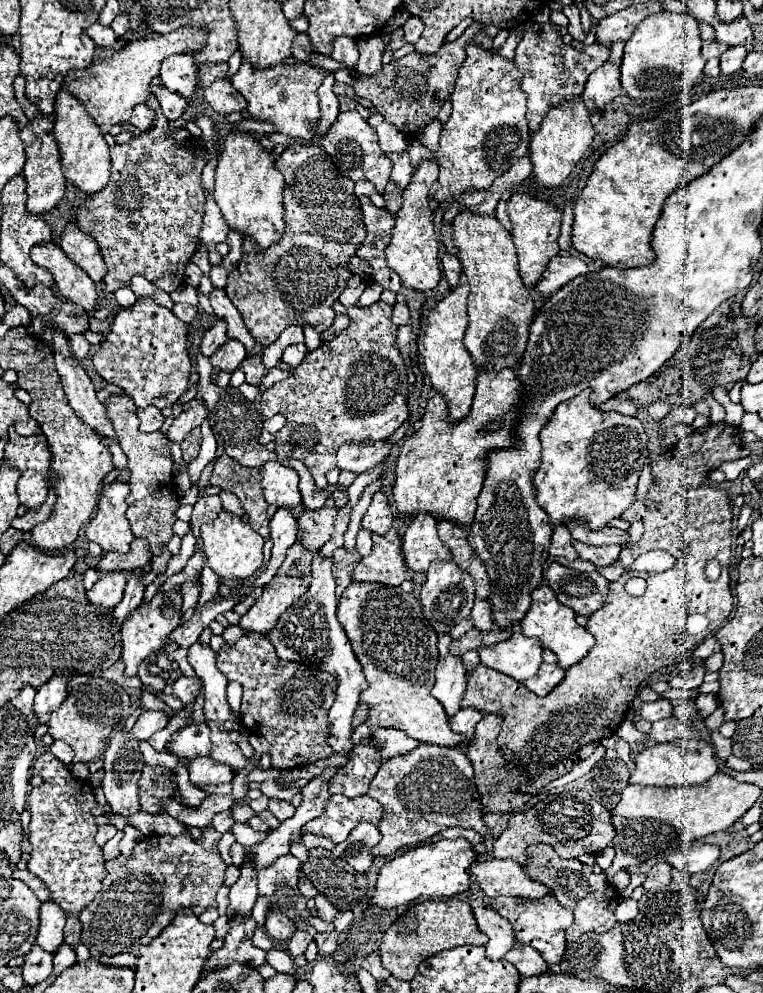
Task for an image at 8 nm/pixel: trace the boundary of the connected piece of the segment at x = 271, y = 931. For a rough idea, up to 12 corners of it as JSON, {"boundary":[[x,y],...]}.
{"boundary":[[277,908],[267,914],[265,930],[275,940],[289,940],[297,926]]}

